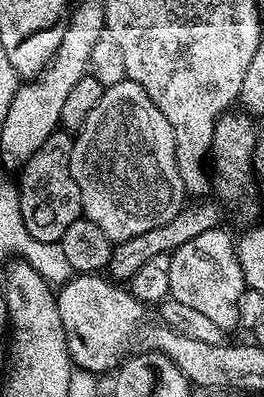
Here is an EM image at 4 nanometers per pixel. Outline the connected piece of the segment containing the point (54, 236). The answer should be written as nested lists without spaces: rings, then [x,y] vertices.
[[[54,131],[19,173],[18,191],[22,222],[26,222],[26,230],[30,238],[38,238],[38,242],[59,244],[66,230],[73,225],[75,220],[81,219],[84,211],[78,182],[74,182],[70,174],[73,139],[71,131]]]

